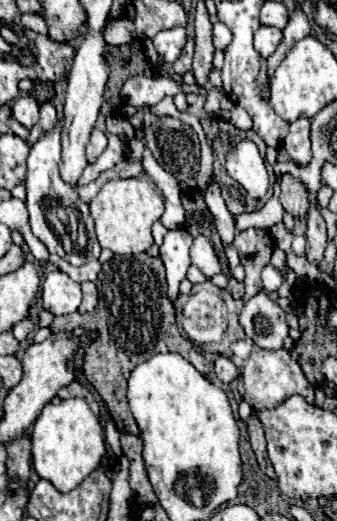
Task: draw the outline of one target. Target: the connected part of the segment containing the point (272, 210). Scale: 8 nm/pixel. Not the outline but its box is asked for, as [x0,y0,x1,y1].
[236,187,284,231]

